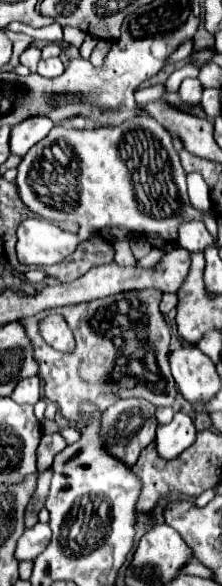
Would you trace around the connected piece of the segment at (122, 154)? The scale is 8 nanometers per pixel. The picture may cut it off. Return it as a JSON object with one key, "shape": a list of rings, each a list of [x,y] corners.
{"shape":[[[149,115],[135,117],[133,121],[125,121],[115,127],[97,129],[67,129],[63,125],[55,125],[51,133],[33,145],[33,149],[23,157],[17,171],[17,187],[23,203],[45,219],[79,223],[83,229],[83,239],[87,239],[93,229],[101,231],[103,227],[121,225],[135,235],[161,233],[167,241],[175,241],[177,227],[183,221],[201,219],[201,213],[189,203],[185,171],[179,163],[177,151],[173,149],[171,133],[157,125],[157,121],[153,121]]]}

